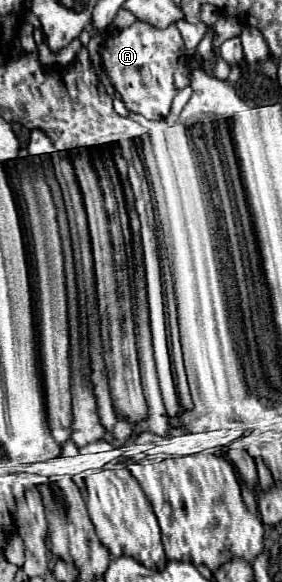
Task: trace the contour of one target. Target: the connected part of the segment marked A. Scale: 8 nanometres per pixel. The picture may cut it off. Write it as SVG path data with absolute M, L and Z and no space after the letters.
M135 21L131 27L111 35L105 41L101 59L103 59L103 69L105 69L107 77L111 79L113 87L123 95L127 109L141 113L145 119L163 119L163 117L167 117L167 113L171 109L173 97L177 95L175 85L173 85L173 71L177 67L181 51L183 51L183 39L181 39L181 33L175 25L171 25L167 29L157 29L157 27L151 27L149 23Z

